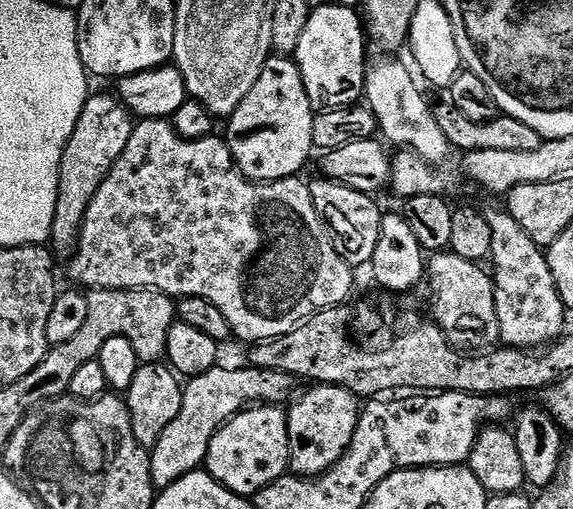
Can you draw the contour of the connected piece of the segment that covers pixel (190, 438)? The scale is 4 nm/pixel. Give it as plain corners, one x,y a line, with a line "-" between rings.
217,365
209,369
209,373
192,375
186,380
181,413
173,417
172,423
165,428
165,433
161,433
161,441
157,441
157,445
149,451
151,476
156,488
162,489
173,485
189,472
200,470
207,461
209,441
213,441
217,432
234,415
256,405
286,404
296,390
294,387
297,383
292,376
277,373
273,369
257,369
250,365
223,366

